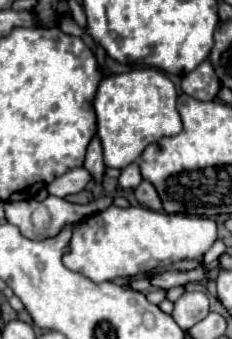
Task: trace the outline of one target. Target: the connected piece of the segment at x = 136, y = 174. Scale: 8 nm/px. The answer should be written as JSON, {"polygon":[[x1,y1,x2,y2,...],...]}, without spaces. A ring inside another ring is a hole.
{"polygon":[[136,163,128,165,126,169,122,169,122,173,120,173,120,177,118,177,118,183,120,183,120,187,124,187,124,189,134,189,140,181,142,181,142,175,140,175,140,169,138,169]]}

